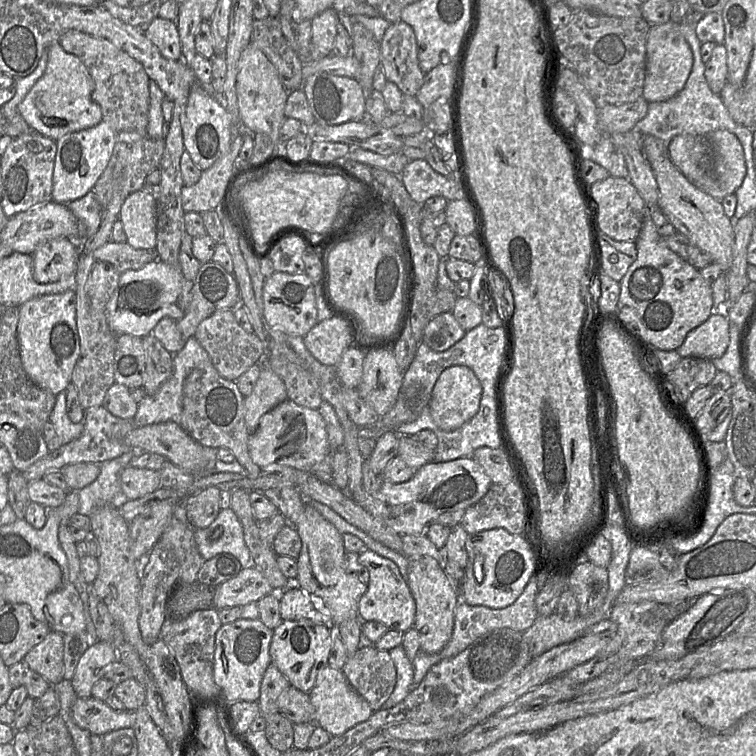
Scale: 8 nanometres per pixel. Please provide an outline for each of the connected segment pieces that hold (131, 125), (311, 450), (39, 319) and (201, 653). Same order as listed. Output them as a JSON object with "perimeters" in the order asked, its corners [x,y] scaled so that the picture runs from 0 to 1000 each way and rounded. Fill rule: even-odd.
{"perimeters":[[[[103,40],[89,41],[77,57],[89,70],[103,75],[116,91],[124,107],[122,130],[134,143],[135,159],[156,176],[180,175],[193,180],[198,103],[188,86],[146,54]]],[[[378,528],[344,553],[341,565],[328,581],[328,597],[333,610],[345,620],[369,615],[411,626],[415,616],[437,601],[430,558],[421,542]]],[[[97,384],[45,393],[24,406],[22,447],[29,484],[52,512],[73,524],[94,507],[97,488],[106,471],[101,431],[101,396]]],[[[286,804],[261,807],[237,820],[218,820],[212,845],[222,854],[238,884],[241,899],[249,913],[251,931],[283,925],[291,914],[282,897],[284,840],[294,824]]]]}

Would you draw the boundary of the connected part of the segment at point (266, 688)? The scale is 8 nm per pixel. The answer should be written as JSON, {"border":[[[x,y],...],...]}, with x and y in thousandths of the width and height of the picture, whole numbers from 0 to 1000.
{"border":[[[357,877],[348,894],[344,907],[344,921],[340,926],[344,946],[354,950],[360,944],[369,942],[366,926],[369,919],[384,907],[380,897]]]}

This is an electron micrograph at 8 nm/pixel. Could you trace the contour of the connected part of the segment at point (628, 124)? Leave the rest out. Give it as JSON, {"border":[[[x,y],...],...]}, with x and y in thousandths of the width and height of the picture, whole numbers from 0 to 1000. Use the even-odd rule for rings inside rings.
{"border":[[[847,128],[825,138],[791,139],[791,156],[800,177],[833,175],[851,157],[858,135]]]}

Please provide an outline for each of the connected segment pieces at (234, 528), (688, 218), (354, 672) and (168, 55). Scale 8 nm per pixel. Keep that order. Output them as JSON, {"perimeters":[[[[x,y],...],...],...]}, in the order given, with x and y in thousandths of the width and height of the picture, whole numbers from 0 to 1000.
{"perimeters":[[[[292,673],[286,687],[272,698],[255,697],[261,726],[270,741],[287,733],[302,731],[310,735],[323,750],[335,750],[335,738],[323,716],[317,688],[306,673]]],[[[853,179],[848,181],[848,197],[865,229],[872,263],[869,274],[878,282],[896,307],[907,312],[918,324],[939,337],[943,348],[952,352],[955,361],[962,360],[970,344],[971,294],[960,286],[956,271],[927,250],[918,246],[890,217],[882,190],[874,184]]],[[[495,853],[475,857],[467,868],[460,869],[452,889],[463,907],[489,933],[493,942],[505,937],[519,918],[524,905],[524,884],[515,864],[497,858]]],[[[206,22],[189,38],[189,44],[220,78],[237,79],[241,75],[237,44],[230,28]]]]}

